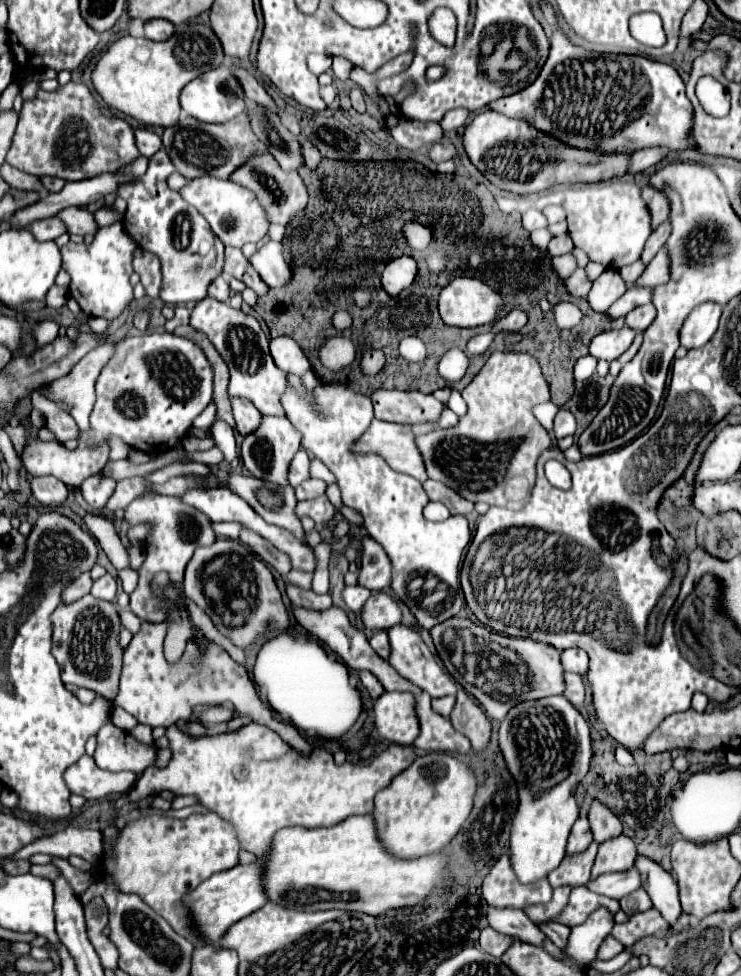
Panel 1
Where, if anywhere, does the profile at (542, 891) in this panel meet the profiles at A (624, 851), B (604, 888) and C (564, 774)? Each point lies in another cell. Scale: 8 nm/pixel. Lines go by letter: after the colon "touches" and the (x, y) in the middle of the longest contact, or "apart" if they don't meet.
A: apart
B: apart
C: touches (517, 876)

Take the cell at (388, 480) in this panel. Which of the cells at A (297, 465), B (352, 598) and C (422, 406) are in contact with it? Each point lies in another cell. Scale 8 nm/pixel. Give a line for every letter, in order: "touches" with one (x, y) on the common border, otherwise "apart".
A: touches (306, 452)
B: apart
C: touches (372, 407)

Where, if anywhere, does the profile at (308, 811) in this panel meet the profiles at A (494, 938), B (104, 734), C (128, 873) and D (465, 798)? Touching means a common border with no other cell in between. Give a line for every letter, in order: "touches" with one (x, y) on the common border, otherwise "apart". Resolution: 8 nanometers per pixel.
A: apart
B: touches (145, 769)
C: touches (231, 825)
D: touches (390, 783)

